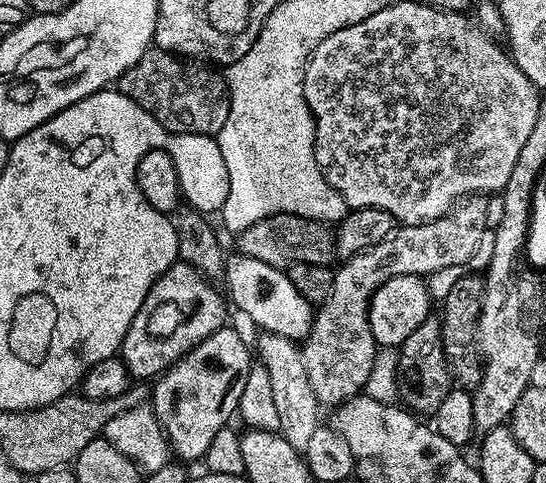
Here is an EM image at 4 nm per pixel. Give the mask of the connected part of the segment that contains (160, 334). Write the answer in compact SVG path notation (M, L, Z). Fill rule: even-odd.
M174 265L147 291L147 299L139 307L119 350L130 378L156 378L187 351L195 348L207 335L222 328L225 321L226 298L222 290L194 266ZM221 292L221 293L220 293ZM222 297L222 298L221 298Z

